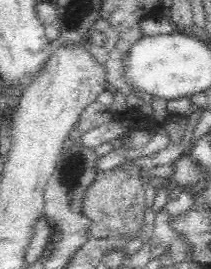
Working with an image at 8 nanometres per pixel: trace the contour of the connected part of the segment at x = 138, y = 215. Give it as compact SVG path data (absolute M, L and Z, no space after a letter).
M122 162L111 170L104 170L96 176L94 184L86 190L82 213L93 220L91 238L108 236L136 236L143 228L145 192L142 185L142 170L134 162Z

